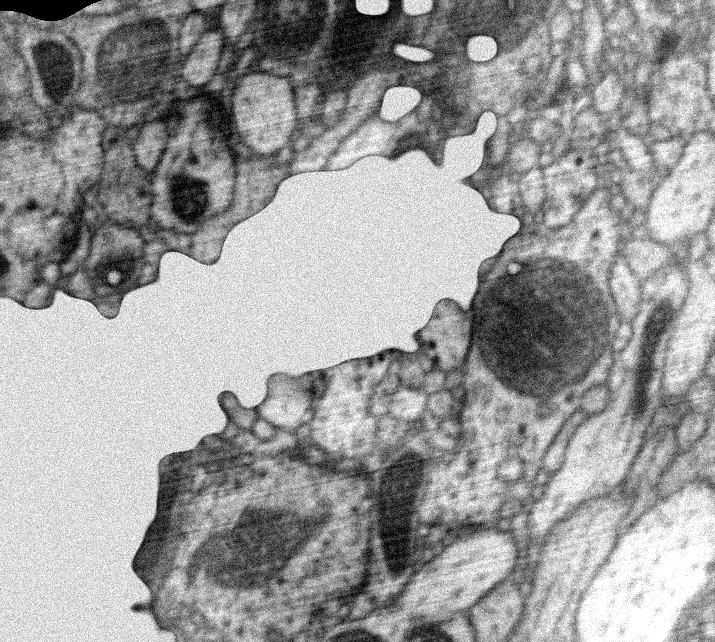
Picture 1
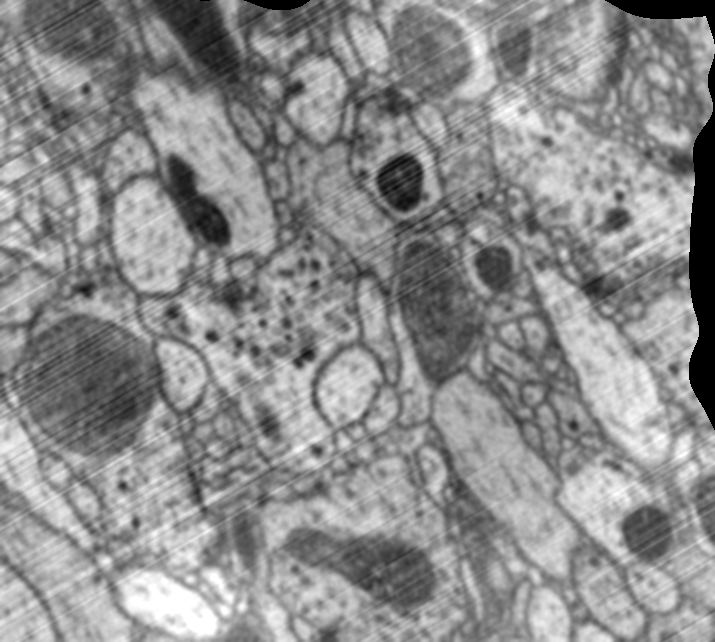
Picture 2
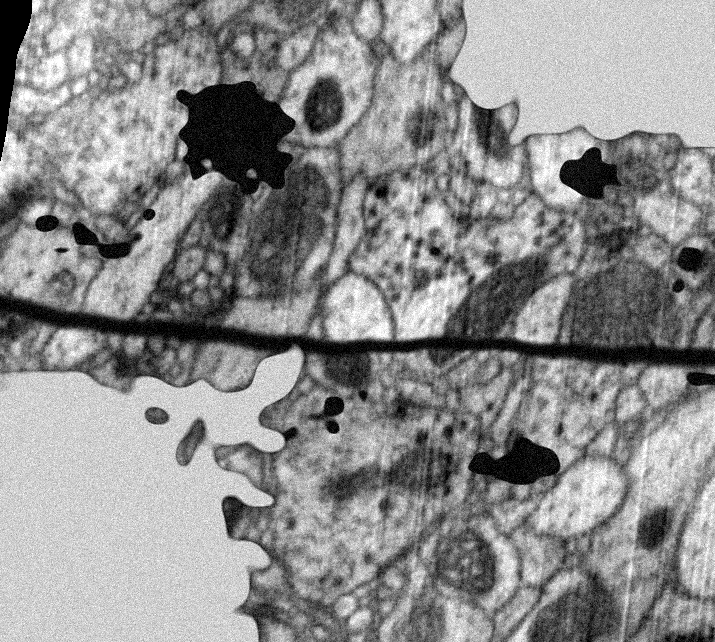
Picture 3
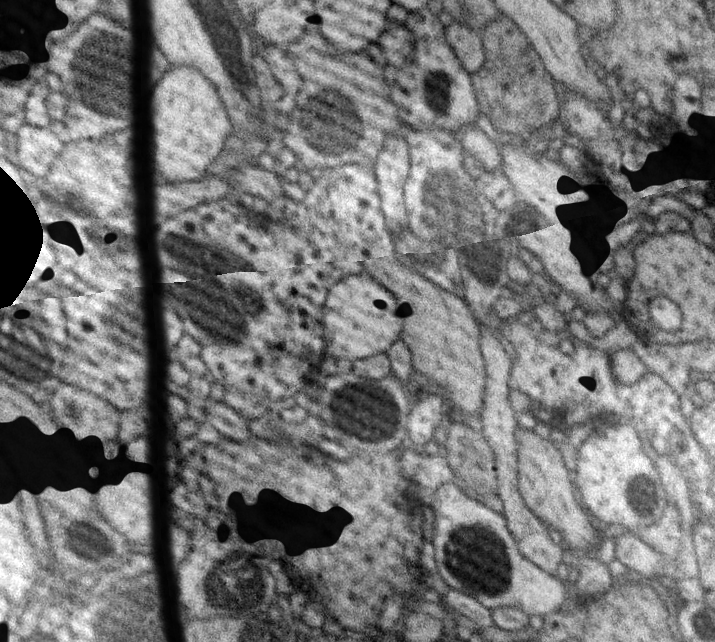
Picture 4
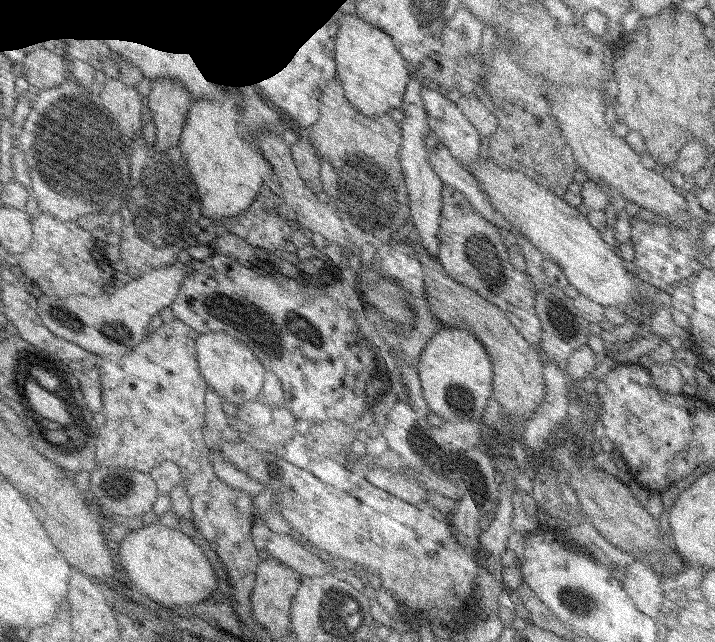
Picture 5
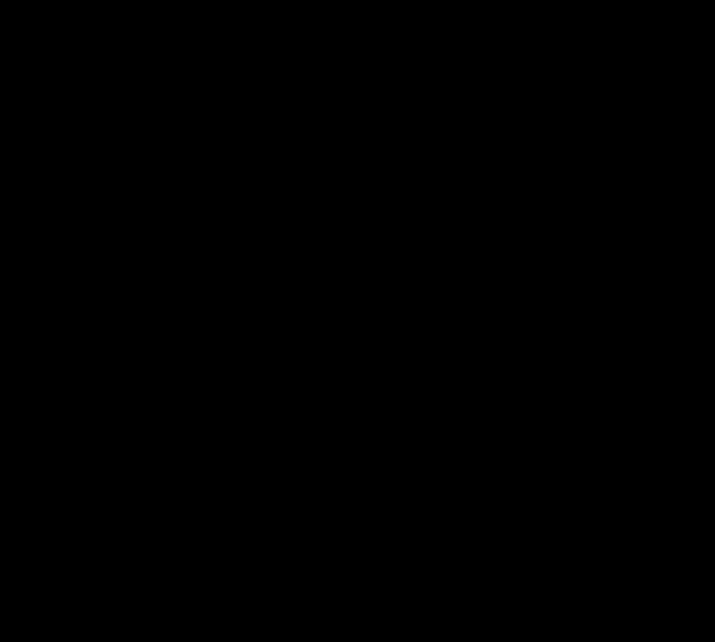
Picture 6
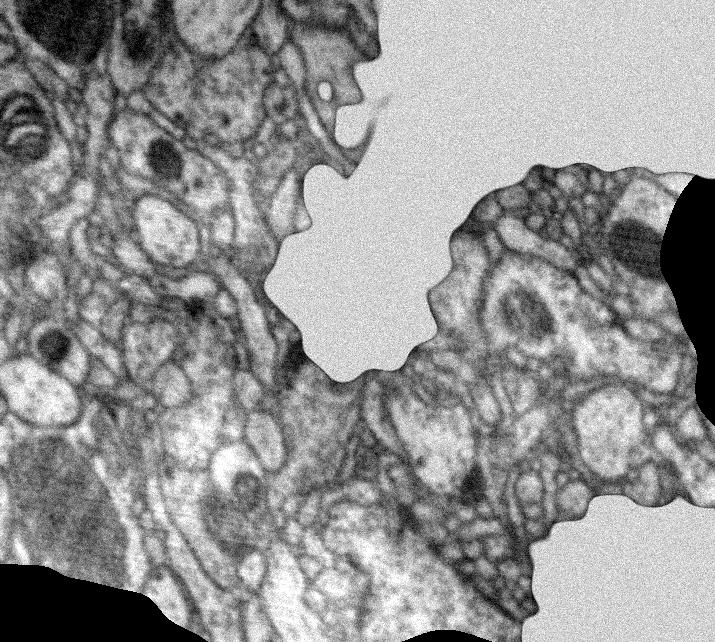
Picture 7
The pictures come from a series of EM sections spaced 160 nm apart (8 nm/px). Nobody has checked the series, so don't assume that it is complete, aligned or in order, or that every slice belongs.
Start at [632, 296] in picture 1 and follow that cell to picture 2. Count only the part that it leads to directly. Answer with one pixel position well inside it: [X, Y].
[11, 343]

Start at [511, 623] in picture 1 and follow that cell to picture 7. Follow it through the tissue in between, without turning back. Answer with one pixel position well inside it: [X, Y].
[205, 342]

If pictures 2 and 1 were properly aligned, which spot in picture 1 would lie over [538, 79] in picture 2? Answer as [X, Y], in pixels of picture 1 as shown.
[41, 97]

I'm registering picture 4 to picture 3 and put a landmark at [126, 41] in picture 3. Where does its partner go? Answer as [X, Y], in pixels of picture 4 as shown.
[642, 65]

